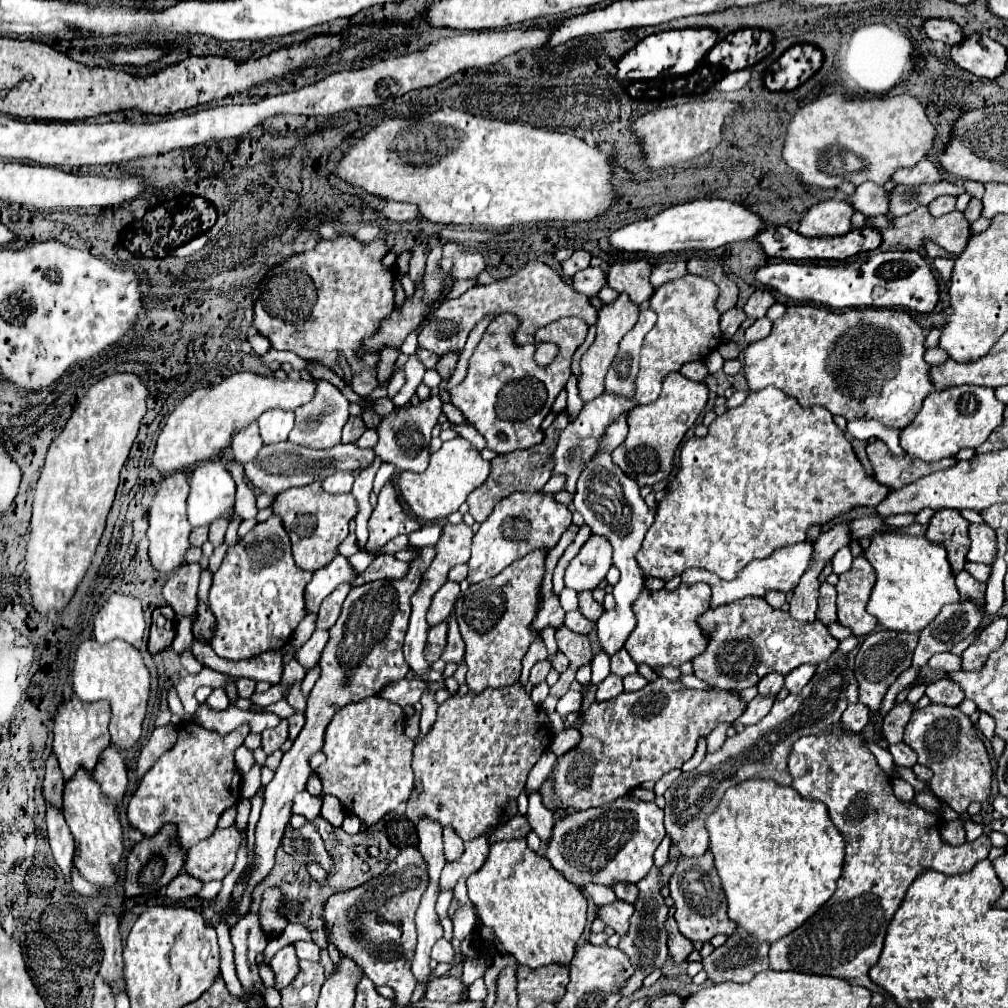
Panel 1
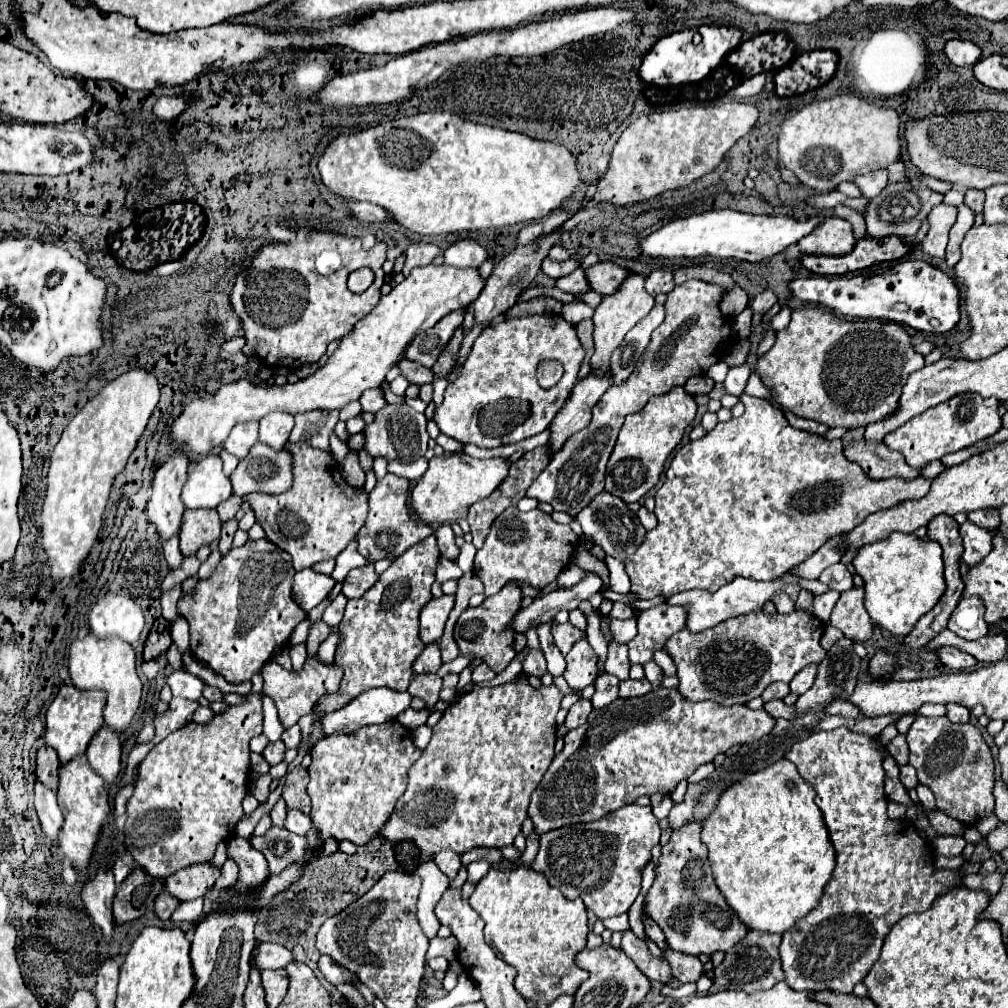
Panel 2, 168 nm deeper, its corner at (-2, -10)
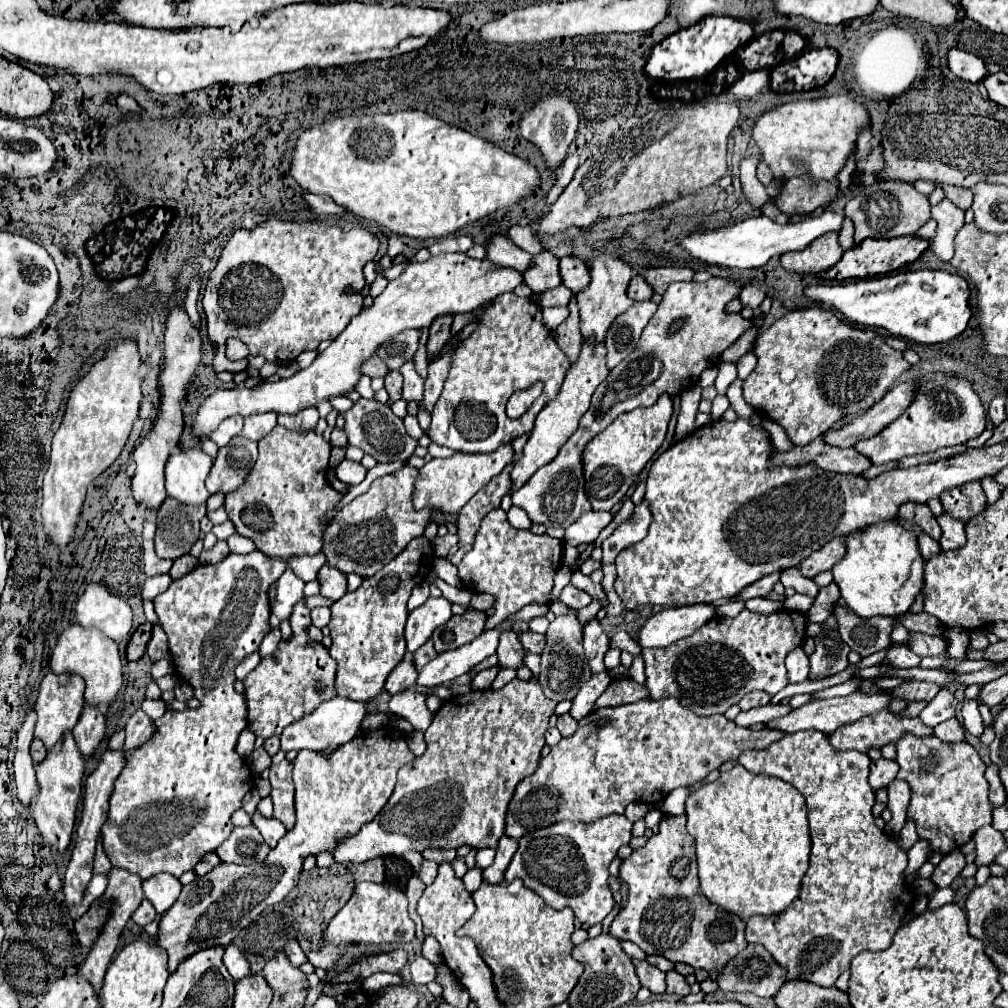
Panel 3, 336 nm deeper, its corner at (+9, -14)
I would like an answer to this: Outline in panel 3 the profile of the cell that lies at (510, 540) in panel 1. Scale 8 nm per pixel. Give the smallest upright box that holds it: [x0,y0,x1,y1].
[457,509,563,629]

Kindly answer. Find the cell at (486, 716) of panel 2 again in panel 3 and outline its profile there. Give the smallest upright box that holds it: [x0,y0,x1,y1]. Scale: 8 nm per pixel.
[333,679,557,863]

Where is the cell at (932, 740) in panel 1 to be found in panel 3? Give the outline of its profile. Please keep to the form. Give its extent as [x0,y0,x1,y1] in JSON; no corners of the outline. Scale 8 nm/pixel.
[895,733,991,855]

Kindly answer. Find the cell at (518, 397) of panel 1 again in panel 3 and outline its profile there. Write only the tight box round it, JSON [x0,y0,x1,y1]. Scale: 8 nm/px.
[429,293,571,453]

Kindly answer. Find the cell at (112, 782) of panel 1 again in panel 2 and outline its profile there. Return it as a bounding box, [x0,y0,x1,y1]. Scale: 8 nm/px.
[88,727,120,783]

